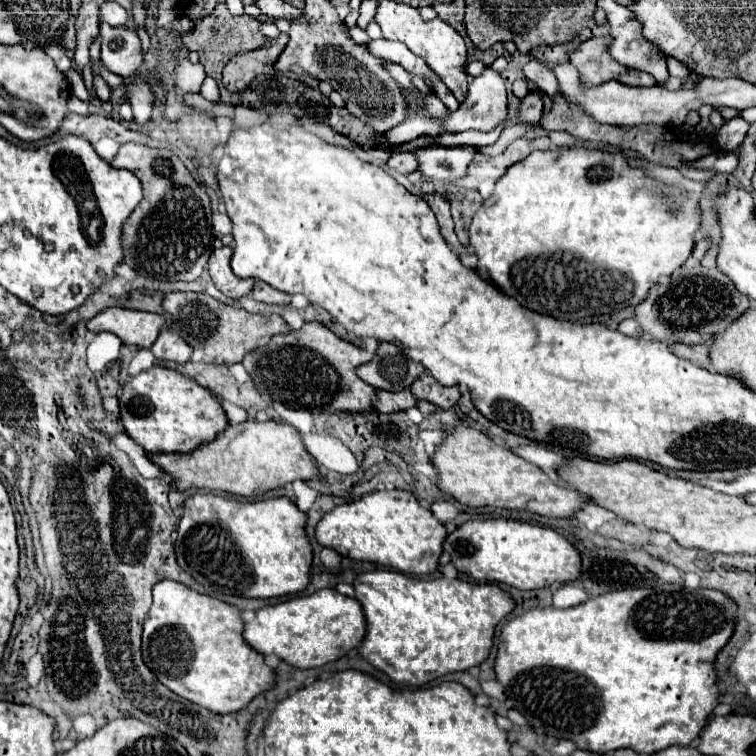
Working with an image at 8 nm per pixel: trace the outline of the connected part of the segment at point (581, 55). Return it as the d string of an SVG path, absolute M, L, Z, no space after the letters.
M610 37L588 39L578 45L574 53L570 53L570 63L580 73L580 83L584 87L598 87L606 81L618 81L630 87L652 87L656 85L654 77L636 69L626 69L618 61L614 61L608 53Z

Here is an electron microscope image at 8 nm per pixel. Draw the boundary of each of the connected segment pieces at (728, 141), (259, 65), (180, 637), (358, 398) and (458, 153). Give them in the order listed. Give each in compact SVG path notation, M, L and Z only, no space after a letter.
M740 117L725 122L716 133L718 147L726 152L736 149L744 140L749 123Z
M280 33L276 39L268 39L262 47L246 53L246 55L236 55L228 61L228 65L224 67L224 77L222 83L228 91L232 93L240 93L244 91L250 81L254 77L258 77L260 73L274 73L274 63L280 57L280 53L284 51L289 36L286 33Z
M160 581L152 593L154 603L144 621L142 659L170 691L226 715L242 711L254 697L276 685L274 669L244 641L244 619L234 605L196 593L178 581Z
M308 321L300 329L274 335L258 349L246 353L242 365L254 379L258 391L268 393L274 401L284 403L288 409L308 409L316 413L362 413L372 407L372 397L376 397L376 391L372 385L364 383L354 369L368 363L372 355L374 353L336 337L324 325Z
M436 143L418 147L414 153L420 165L420 173L426 175L428 179L442 181L442 183L452 183L462 179L466 175L472 157L476 155L474 147L468 145L446 147Z

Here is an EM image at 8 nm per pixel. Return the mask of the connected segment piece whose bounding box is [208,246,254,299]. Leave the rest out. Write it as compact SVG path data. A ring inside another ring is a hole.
M222 246L215 248L210 255L208 261L208 271L212 277L212 283L216 285L218 291L222 291L226 297L232 299L240 299L244 295L248 295L254 287L252 279L240 279L232 273L230 267L230 260L232 257L232 248L229 246Z

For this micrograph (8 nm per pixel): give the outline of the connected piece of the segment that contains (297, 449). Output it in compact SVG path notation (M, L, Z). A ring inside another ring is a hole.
M246 421L230 425L212 443L206 443L192 453L152 453L148 457L172 477L174 489L180 493L188 489L210 489L256 499L262 493L296 479L308 481L318 475L316 463L306 453L300 433L292 425L278 425L276 421Z

